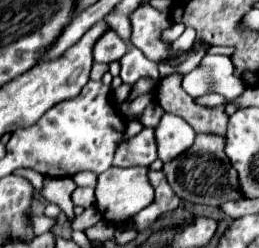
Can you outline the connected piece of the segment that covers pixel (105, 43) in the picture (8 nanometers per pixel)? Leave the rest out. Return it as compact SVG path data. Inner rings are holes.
M106 29L104 35L96 41L92 53L96 63L112 63L120 57L124 57L128 51L128 45L116 35L114 29Z

